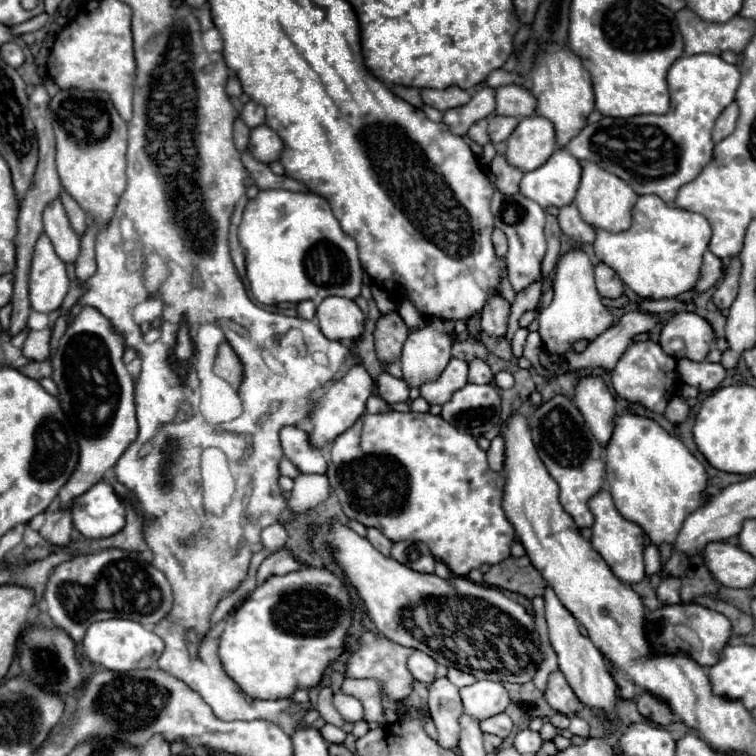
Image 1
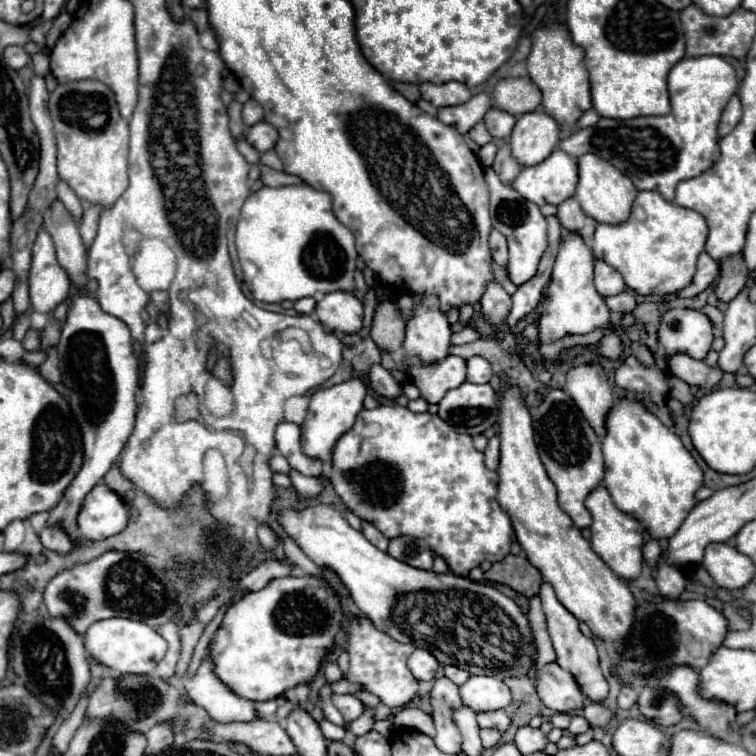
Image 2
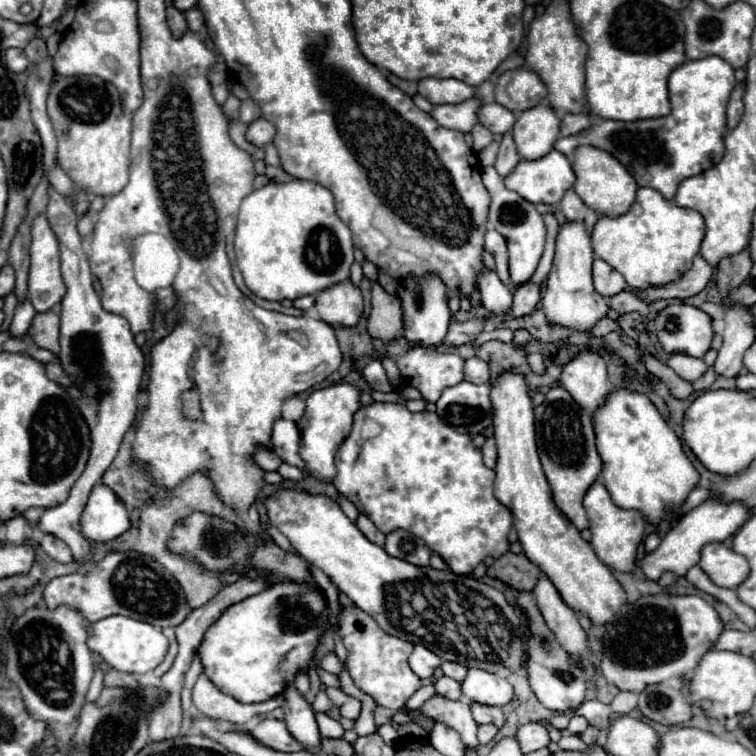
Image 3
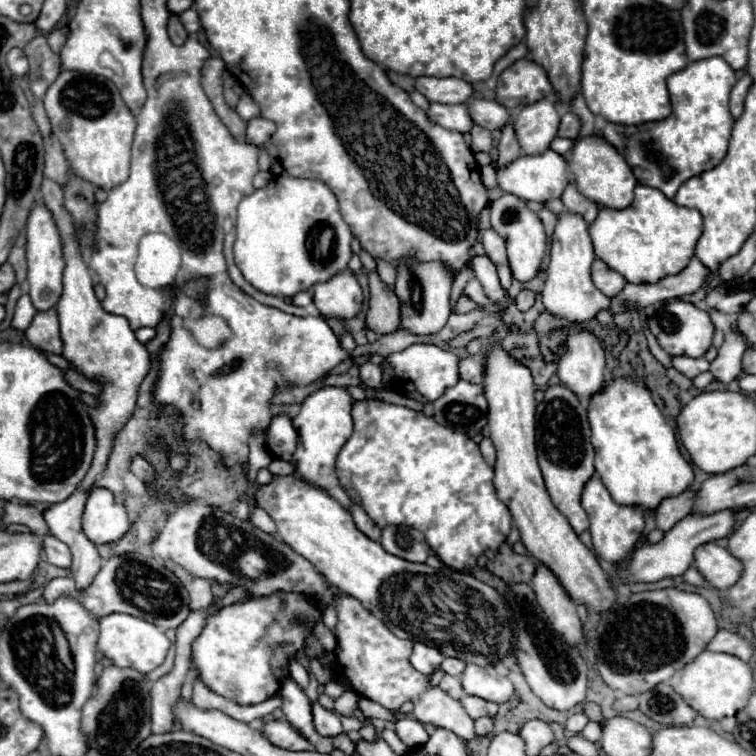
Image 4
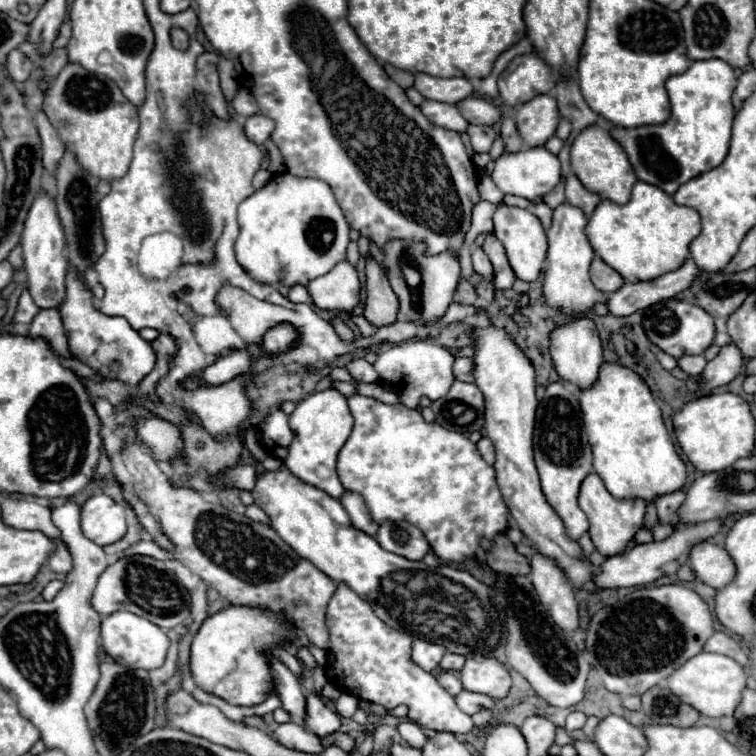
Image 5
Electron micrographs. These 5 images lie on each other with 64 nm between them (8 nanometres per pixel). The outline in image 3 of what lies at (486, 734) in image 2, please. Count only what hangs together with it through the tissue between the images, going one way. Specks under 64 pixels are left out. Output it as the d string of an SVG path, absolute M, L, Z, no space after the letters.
M484 724L484 726L478 728L478 740L480 740L480 744L488 744L488 742L492 742L496 734L498 734L498 728L492 726L492 724Z

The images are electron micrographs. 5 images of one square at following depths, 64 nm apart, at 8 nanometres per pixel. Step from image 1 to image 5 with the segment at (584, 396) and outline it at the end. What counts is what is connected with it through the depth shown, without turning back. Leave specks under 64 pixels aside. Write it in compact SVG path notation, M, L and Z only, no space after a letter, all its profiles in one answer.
M574 318L572 324L566 324L566 326L560 326L558 330L554 330L550 354L554 360L556 372L560 374L562 380L572 382L580 390L586 390L586 388L594 386L594 382L598 382L598 374L604 364L604 356L602 356L602 342L598 338L598 332L596 332L596 326L592 320Z

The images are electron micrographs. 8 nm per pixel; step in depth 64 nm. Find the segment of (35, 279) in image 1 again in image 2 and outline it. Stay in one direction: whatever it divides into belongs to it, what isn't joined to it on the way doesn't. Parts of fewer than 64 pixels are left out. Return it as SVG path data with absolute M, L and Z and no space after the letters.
M44 228L38 232L38 238L34 242L28 284L32 308L44 314L52 312L66 298L70 288L70 278L58 264L54 242Z

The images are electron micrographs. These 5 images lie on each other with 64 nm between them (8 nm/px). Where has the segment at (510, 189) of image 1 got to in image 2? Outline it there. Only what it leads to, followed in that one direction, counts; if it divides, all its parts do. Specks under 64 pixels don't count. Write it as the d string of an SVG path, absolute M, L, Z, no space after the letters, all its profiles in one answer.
M508 144L498 150L492 168L494 168L494 172L500 176L500 180L502 180L506 186L510 186L510 184L514 182L514 178L518 176L518 170L522 170L520 164L512 158Z

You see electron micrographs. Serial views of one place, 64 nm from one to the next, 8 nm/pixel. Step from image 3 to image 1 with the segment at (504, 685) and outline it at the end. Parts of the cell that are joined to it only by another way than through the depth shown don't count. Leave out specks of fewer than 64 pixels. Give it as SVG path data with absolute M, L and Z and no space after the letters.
M478 680L476 684L462 688L460 698L464 704L464 712L478 722L502 714L510 704L506 688L500 682L492 680Z

